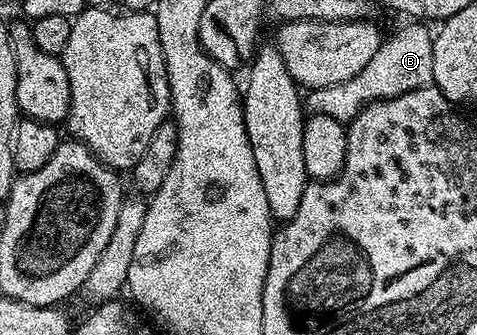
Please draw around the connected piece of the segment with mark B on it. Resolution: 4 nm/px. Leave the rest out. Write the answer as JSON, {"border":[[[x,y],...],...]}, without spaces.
{"border":[[[412,20],[409,26],[401,28],[397,34],[392,34],[383,39],[374,52],[366,68],[358,72],[358,76],[350,76],[342,84],[334,84],[326,88],[308,90],[306,94],[306,106],[309,111],[334,116],[338,121],[347,123],[362,107],[378,98],[393,98],[399,94],[405,94],[416,90],[420,86],[433,85],[434,76],[434,37],[433,31],[427,30],[425,23],[420,20]]]}

